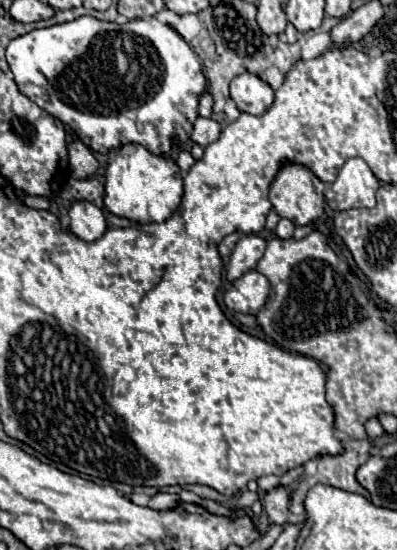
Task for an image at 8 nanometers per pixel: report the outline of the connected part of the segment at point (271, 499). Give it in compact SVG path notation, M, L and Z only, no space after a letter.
M275 486L265 492L263 508L269 516L269 522L287 524L289 520L289 490L285 486Z

